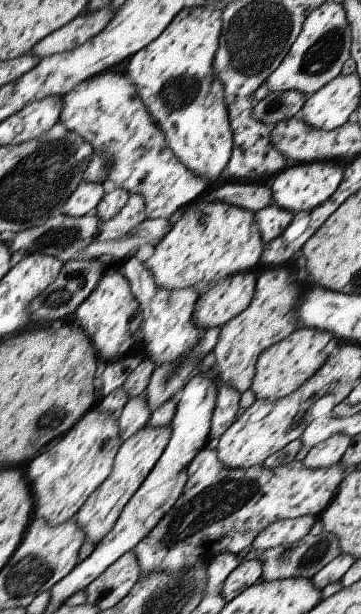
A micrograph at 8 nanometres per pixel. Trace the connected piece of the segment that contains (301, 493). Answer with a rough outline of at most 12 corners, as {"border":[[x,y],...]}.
{"border":[[203,447],[175,506],[133,549],[140,578],[318,518],[345,477],[234,469]]}

